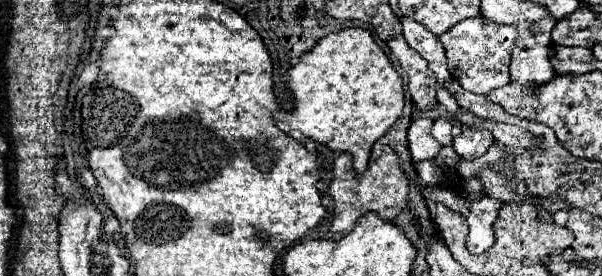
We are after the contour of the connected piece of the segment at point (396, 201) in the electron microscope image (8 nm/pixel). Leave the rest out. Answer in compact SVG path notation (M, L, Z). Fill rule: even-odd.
M377 142L371 150L369 166L363 174L357 174L351 166L349 154L339 154L333 162L333 176L329 182L329 194L335 202L333 208L333 222L329 228L329 238L343 238L353 228L357 218L367 212L377 212L383 220L393 220L409 202L409 180L397 160L397 154L383 142ZM335 236L335 238L333 238Z

